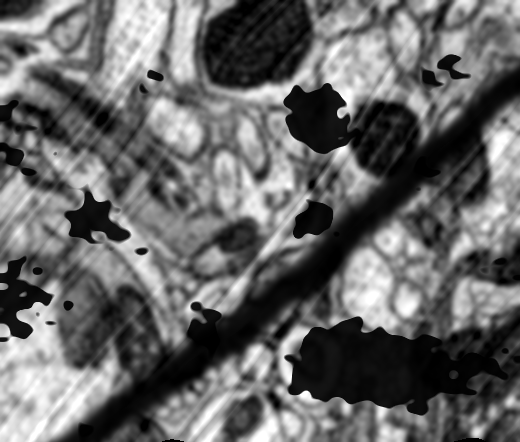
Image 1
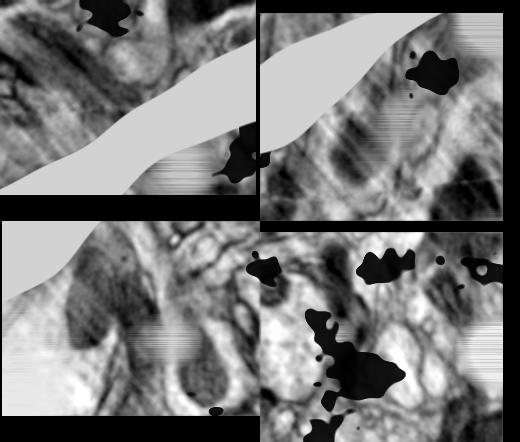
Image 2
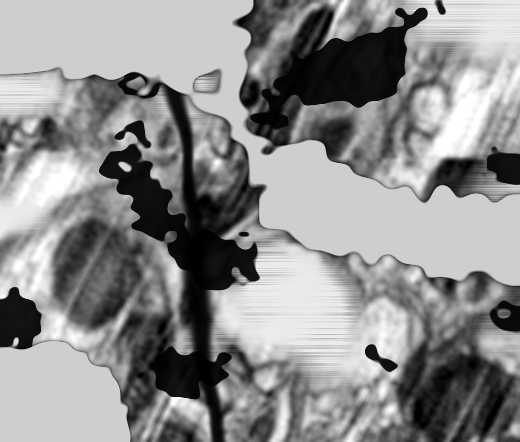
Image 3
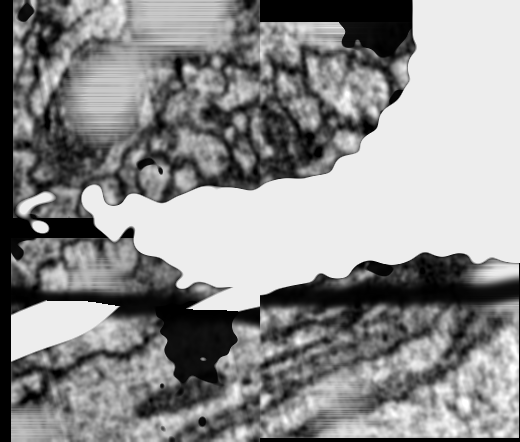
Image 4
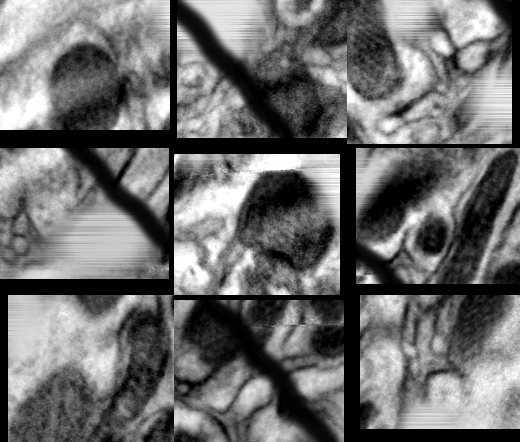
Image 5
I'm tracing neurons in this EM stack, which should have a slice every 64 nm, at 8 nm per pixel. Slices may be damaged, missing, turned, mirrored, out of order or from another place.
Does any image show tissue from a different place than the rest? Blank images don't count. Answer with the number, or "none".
4

